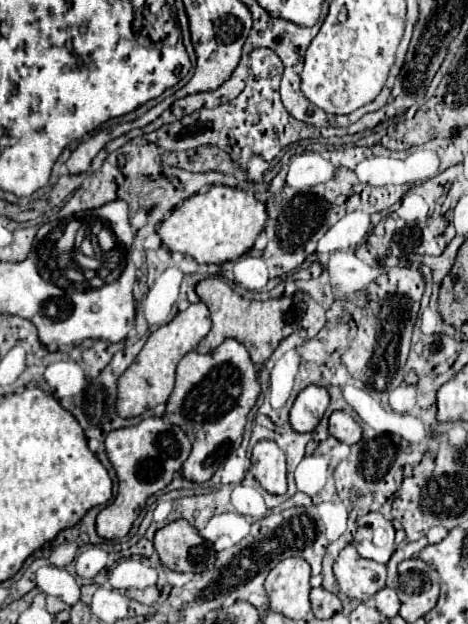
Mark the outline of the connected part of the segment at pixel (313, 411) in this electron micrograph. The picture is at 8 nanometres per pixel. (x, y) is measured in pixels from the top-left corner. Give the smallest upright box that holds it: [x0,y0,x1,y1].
[289,385,329,433]

